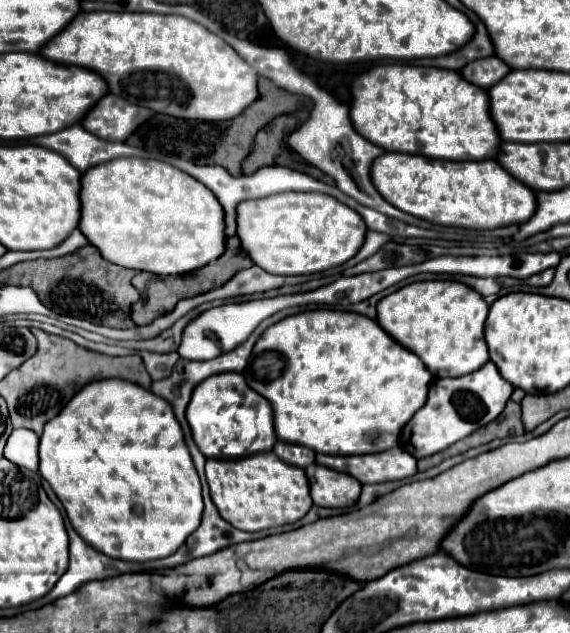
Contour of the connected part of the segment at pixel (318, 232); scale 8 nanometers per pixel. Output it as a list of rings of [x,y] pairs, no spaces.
[[[281,193],[241,201],[237,235],[255,265],[273,275],[309,275],[349,261],[365,241],[367,227],[359,215],[331,195]]]

